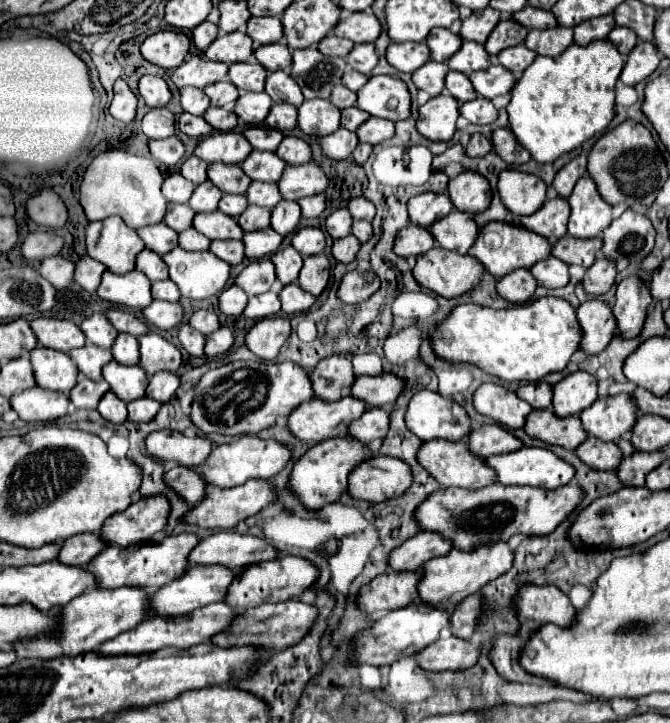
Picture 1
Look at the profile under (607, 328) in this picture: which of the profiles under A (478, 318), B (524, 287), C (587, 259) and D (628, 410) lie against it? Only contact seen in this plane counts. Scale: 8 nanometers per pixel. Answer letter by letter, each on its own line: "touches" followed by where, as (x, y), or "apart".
A: touches (580, 327)
B: apart
C: apart
D: apart

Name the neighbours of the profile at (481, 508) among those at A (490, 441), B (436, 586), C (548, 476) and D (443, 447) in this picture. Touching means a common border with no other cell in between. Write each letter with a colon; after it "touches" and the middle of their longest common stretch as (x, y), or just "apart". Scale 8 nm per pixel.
A: apart
B: touches (479, 545)
C: touches (533, 486)
D: touches (468, 489)

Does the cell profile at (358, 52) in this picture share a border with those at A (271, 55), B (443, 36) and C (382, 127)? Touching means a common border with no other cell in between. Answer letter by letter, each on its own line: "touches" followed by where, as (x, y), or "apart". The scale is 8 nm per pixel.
A: apart
B: apart
C: apart

